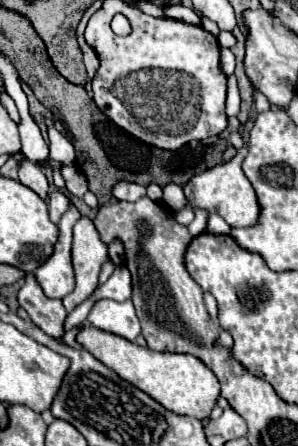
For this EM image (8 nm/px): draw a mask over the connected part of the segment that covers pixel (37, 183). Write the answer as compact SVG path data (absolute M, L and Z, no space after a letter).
M22 159L18 175L20 175L18 179L20 179L22 185L30 187L42 199L46 199L46 195L48 195L48 181L46 181L46 175L42 173L42 165L40 163L30 161L30 159Z

